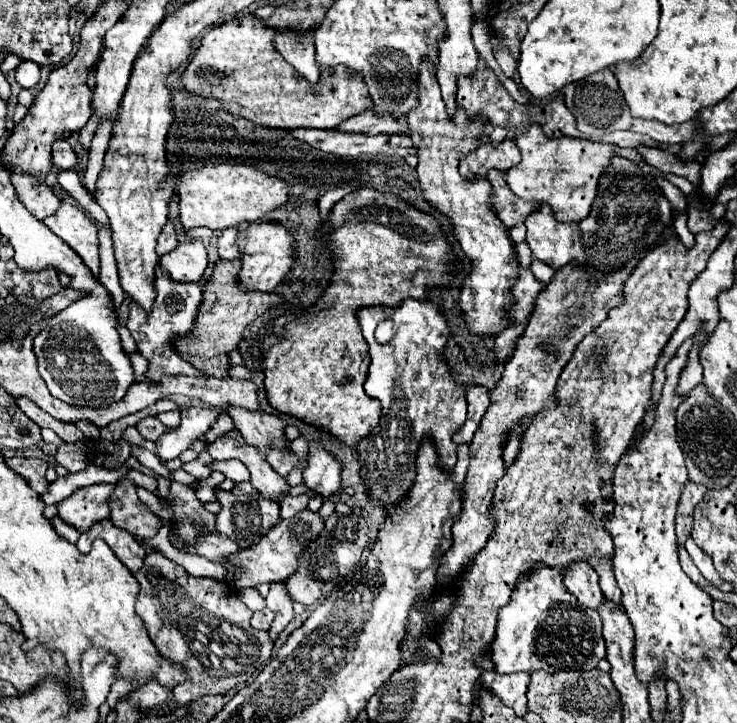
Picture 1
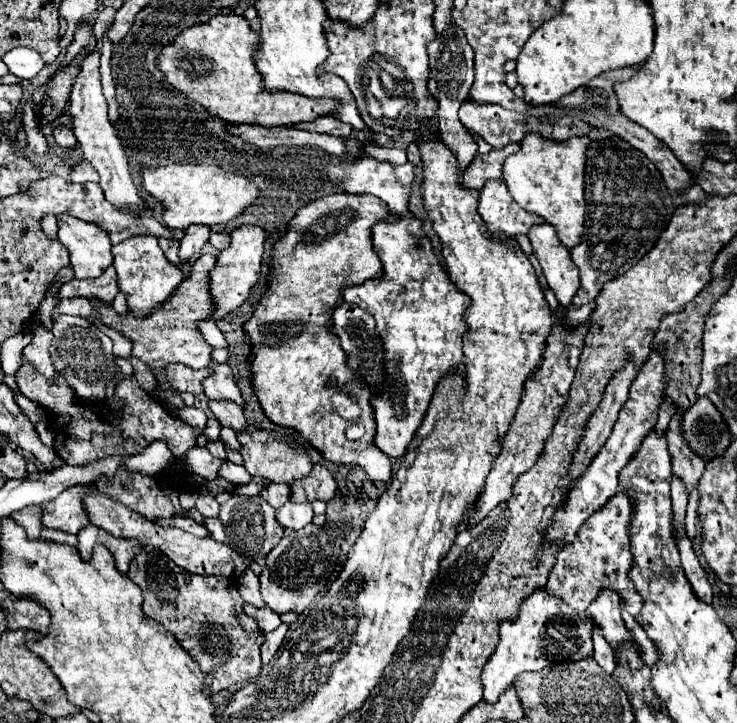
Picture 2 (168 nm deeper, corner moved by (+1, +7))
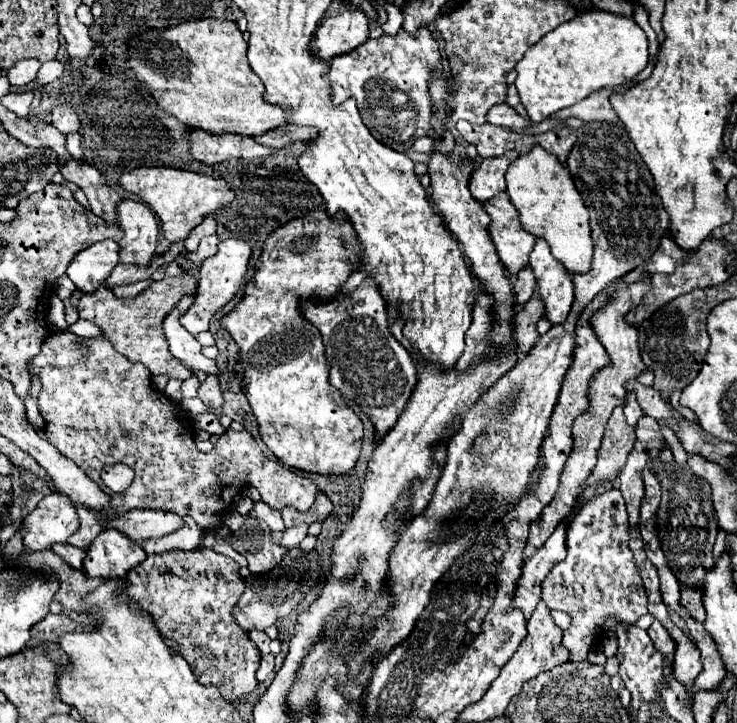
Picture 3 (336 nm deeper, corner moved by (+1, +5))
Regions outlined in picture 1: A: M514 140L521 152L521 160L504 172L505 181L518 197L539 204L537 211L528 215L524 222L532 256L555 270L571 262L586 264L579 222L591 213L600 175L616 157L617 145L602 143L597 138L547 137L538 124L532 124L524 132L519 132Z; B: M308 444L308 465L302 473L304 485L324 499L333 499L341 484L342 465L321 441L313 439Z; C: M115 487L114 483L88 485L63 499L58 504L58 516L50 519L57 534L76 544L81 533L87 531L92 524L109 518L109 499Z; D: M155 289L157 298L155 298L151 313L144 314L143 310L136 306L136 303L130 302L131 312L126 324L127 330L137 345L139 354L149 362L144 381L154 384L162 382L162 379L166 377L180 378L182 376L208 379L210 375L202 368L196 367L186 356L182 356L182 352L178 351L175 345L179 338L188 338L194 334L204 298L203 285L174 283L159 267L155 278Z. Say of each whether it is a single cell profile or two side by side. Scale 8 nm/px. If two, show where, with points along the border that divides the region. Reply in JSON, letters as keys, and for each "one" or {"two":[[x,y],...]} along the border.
{"A":{"two":[[539,204],[546,202],[561,221],[576,221],[578,223]]},"B":"one","C":{"two":[[58,516],[70,524],[81,532]]},"D":"one"}

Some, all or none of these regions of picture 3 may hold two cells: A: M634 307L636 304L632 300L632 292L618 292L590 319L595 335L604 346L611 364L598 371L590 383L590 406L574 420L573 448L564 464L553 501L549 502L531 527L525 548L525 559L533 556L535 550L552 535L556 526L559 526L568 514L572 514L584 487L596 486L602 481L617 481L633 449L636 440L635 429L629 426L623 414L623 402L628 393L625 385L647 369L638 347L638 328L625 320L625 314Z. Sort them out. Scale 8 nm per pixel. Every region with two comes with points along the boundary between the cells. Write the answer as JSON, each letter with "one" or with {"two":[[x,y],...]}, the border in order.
{"A":{"two":[[622,405],[611,412],[605,423],[596,463],[584,482],[585,486]]}}

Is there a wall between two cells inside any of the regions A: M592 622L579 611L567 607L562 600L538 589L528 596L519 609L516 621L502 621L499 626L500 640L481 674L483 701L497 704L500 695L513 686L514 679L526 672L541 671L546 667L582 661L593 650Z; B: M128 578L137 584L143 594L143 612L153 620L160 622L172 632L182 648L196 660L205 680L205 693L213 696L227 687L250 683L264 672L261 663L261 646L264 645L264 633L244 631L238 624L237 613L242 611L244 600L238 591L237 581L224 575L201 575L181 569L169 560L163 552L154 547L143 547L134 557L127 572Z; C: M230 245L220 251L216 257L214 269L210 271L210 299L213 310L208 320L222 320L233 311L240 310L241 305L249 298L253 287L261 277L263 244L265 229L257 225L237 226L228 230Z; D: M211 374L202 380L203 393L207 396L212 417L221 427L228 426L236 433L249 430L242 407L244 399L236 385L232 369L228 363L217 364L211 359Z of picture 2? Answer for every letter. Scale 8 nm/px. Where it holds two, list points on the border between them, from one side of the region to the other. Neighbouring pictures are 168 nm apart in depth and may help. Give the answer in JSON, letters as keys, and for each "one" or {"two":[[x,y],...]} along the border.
{"A":"one","B":"one","C":"one","D":{"two":[[209,399],[232,399],[241,407]]}}

